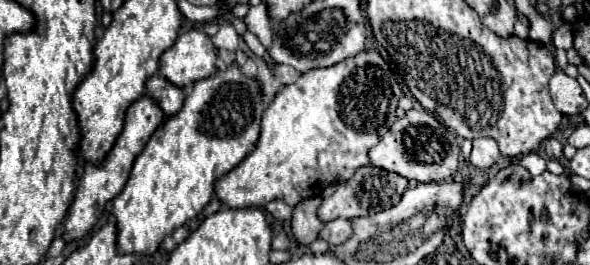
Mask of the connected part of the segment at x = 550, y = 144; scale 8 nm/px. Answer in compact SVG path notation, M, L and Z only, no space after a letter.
M550 137L550 139L544 141L544 149L546 149L548 157L552 157L552 159L560 159L560 157L564 155L564 151L562 151L562 143L560 143L558 139L554 139L554 137Z

